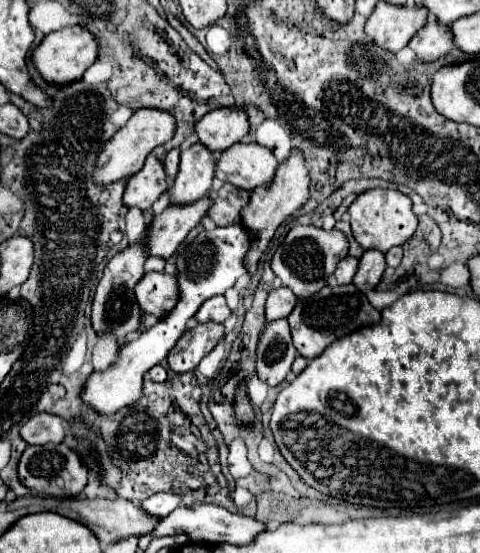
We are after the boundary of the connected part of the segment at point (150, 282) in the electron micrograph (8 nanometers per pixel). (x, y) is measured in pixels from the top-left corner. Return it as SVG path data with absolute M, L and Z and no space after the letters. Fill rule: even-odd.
M164 272L144 274L134 292L140 308L156 318L166 316L166 312L170 312L170 308L178 302L178 286L174 284L174 276Z

